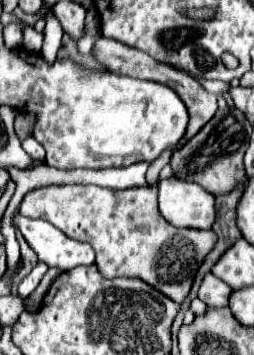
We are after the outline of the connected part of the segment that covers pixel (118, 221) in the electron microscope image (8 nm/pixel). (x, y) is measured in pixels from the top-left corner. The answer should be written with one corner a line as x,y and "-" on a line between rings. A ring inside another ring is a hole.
49,185
29,191
19,205
19,213
45,219
67,237
89,243
97,253
95,263
103,277
137,277
179,305
187,299
197,269
217,243
217,233
211,229
177,229
169,225
157,207
153,187
113,191
97,185

